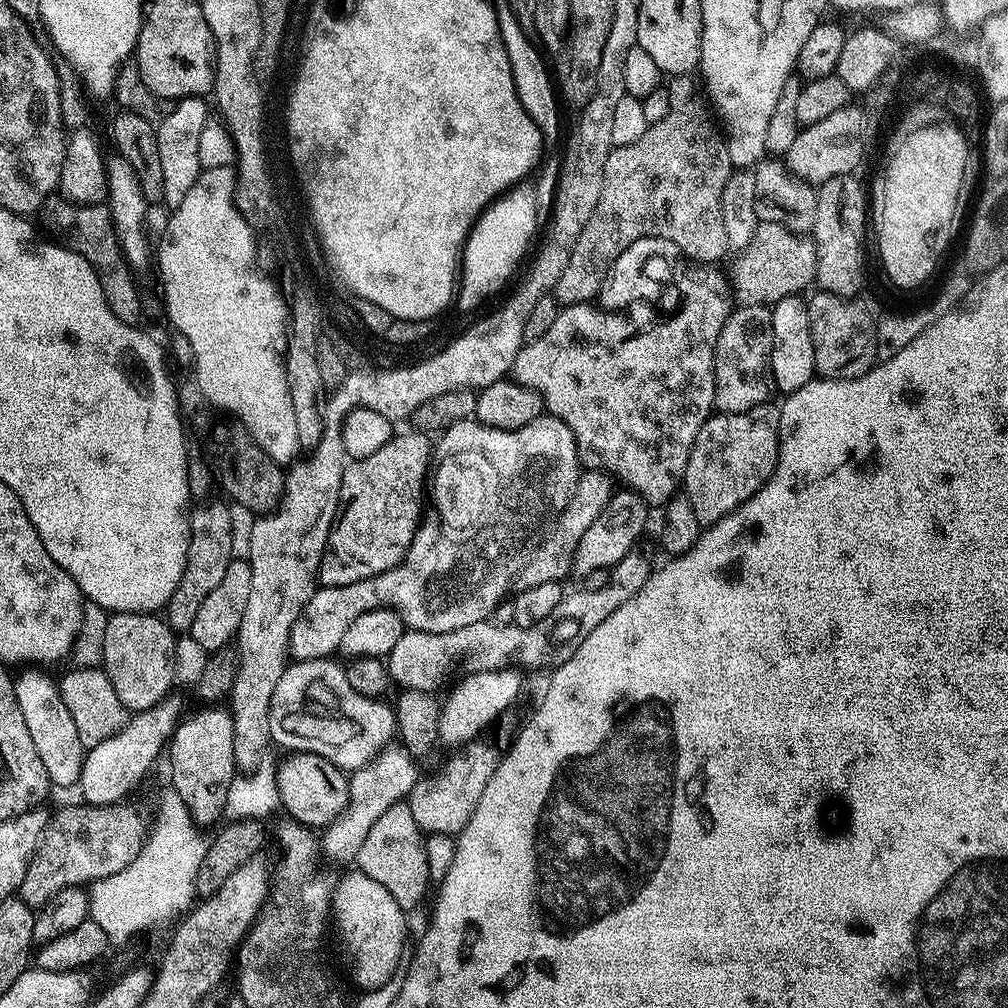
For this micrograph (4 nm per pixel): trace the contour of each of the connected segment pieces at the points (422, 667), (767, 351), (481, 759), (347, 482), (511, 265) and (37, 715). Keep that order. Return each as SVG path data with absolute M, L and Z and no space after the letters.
M481 622L442 634L406 630L394 650L386 657L386 667L393 685L424 693L435 693L435 688L447 678L457 660L464 659L472 672L494 672L509 666L536 664L548 652L548 636L543 627L518 628L511 622L492 624Z
M744 304L729 316L718 334L716 361L717 413L748 412L769 403L774 396L772 383L772 309L762 304Z
M469 742L453 751L456 753L445 762L441 780L417 779L406 802L421 832L433 837L451 837L459 833L468 821L468 815L474 810L478 798L482 798L482 790L486 790L486 782L490 782L490 774L494 774L498 763L497 757L492 757L491 750L480 743Z
M415 430L407 431L401 436L400 433L393 435L392 440L386 442L382 450L370 454L370 458L345 463L338 507L334 512L332 528L328 532L324 557L320 560L318 580L323 587L350 586L366 578L381 576L386 570L404 561L416 529L422 523L420 511L426 508L426 481L430 476L430 461L433 459L432 448L428 445L429 437Z
M518 192L498 204L476 228L472 236L472 244L468 250L468 266L466 266L466 288L462 292L459 307L472 308L492 296L512 275L524 255L527 257L528 243L536 232L536 204L538 194Z
M28 666L19 677L15 677L16 698L18 710L22 710L22 718L26 721L26 730L30 730L30 738L34 742L34 750L38 750L38 758L42 766L46 766L46 774L53 785L68 788L79 785L80 775L86 749L78 738L78 730L74 727L74 720L62 702L62 696L55 679L47 676L47 671L36 666Z

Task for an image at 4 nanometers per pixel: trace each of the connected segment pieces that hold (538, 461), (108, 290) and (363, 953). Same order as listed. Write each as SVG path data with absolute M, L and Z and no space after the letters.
M541 414L525 428L509 432L477 424L475 419L463 420L447 428L439 440L444 453L440 461L438 456L430 476L430 508L434 514L446 514L448 522L454 526L476 522L478 516L484 514L482 510L492 510L492 520L506 520L512 524L528 520L522 518L526 514L546 514L550 508L559 513L560 509L568 505L582 475L574 434L557 416Z
M59 194L48 197L45 204L40 207L38 213L39 227L55 243L76 252L98 274L100 285L106 298L106 306L122 322L135 325L140 316L140 296L136 293L136 284L132 281L133 269L129 268L120 249L120 243L116 240L116 231L112 225L112 213L104 204L72 204Z
M351 870L341 878L331 889L330 916L335 922L336 932L340 935L340 944L344 947L344 952L348 955L348 968L352 971L352 980L360 987L361 993L377 991L380 987L393 983L392 975L396 972L396 967L400 964L400 954L404 950L404 916L405 909L390 898L385 887L380 887L365 872Z

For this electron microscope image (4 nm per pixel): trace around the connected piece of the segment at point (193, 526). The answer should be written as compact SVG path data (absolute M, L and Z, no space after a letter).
M217 498L201 503L200 508L191 513L188 529L188 553L186 554L186 570L182 570L182 582L178 582L178 590L168 599L166 605L166 623L173 633L189 633L192 629L194 614L202 604L202 598L215 590L218 582L222 582L226 574L226 566L234 559L232 552L232 512Z

